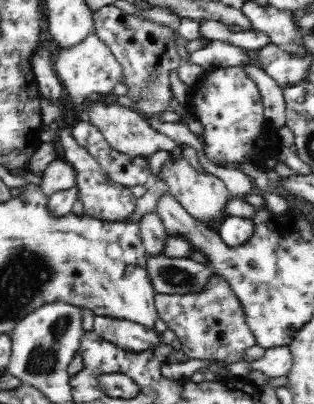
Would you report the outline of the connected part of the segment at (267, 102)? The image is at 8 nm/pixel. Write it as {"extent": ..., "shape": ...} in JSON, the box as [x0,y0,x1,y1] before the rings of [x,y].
{"extent":[244,66,286,128],"shape":[[[244,66],[250,79],[254,79],[260,94],[262,94],[263,112],[274,127],[280,128],[286,121],[286,100],[283,96],[283,88],[278,85],[262,68]]]}

